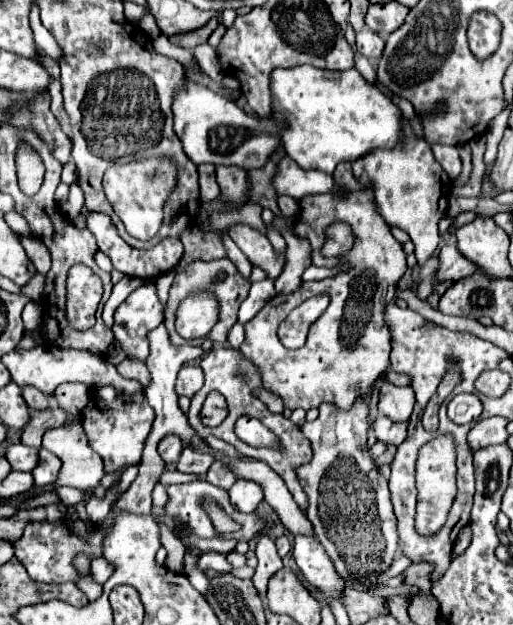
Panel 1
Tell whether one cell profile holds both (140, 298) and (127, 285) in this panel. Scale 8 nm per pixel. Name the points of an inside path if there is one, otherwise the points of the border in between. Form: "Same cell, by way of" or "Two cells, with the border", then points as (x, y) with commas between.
Two cells, with the border (112, 329), (113, 323), (115, 323), (117, 307), (123, 301), (126, 301), (127, 297), (135, 289), (141, 287), (145, 281)

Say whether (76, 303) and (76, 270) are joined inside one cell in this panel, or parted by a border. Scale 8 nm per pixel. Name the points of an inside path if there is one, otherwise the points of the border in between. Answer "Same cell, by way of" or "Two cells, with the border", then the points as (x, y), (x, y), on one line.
Same cell, by way of (80, 287)

